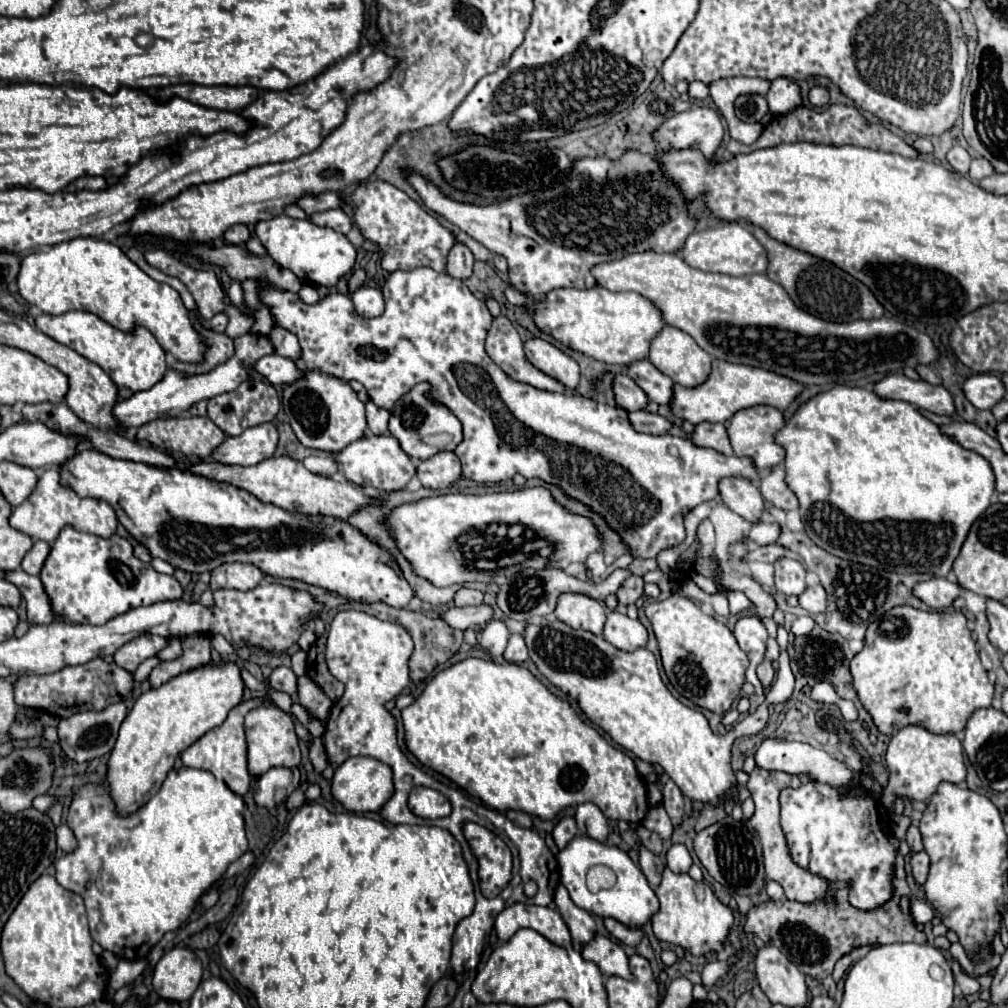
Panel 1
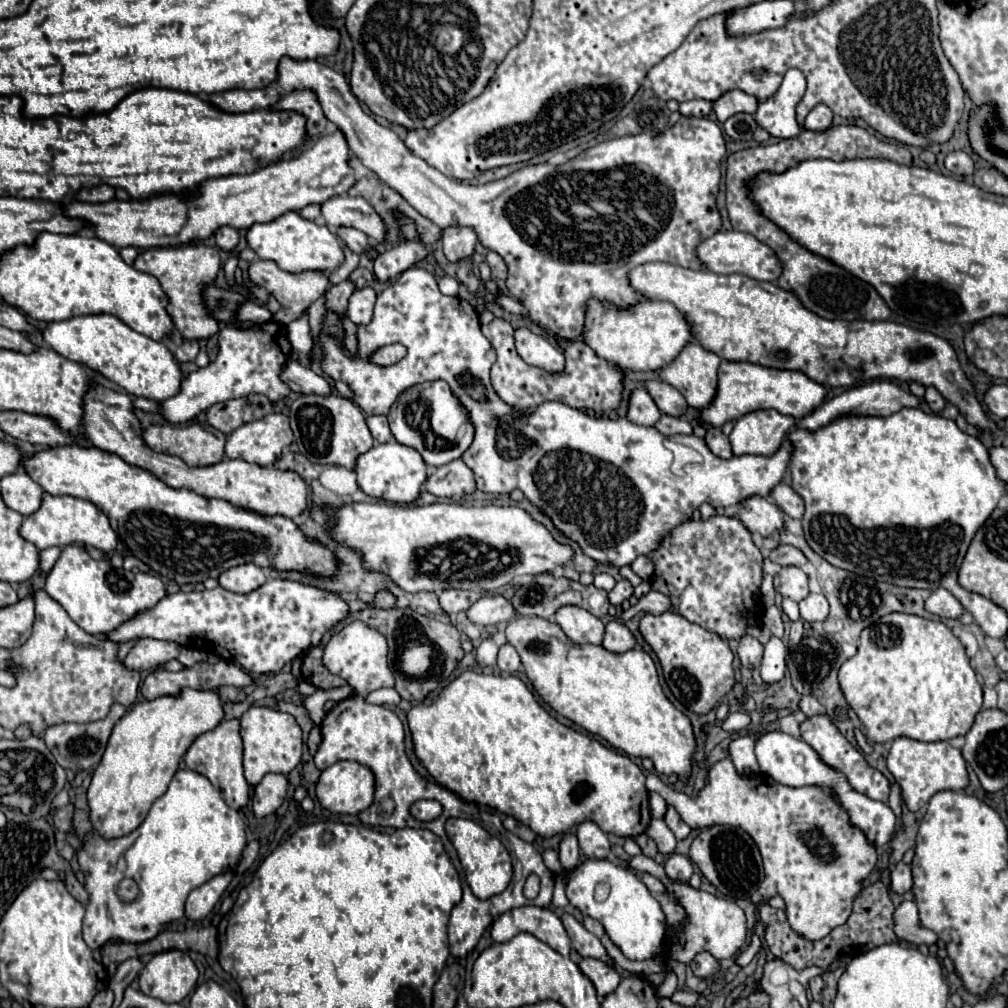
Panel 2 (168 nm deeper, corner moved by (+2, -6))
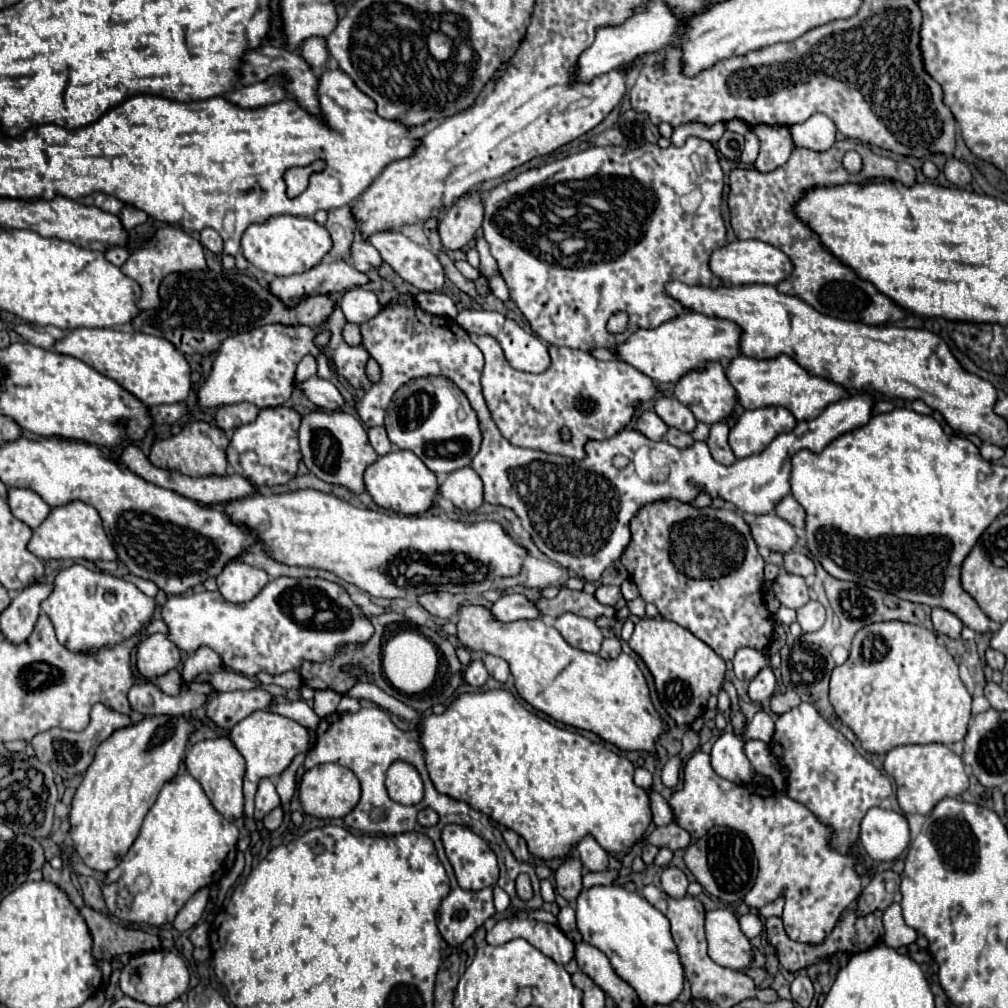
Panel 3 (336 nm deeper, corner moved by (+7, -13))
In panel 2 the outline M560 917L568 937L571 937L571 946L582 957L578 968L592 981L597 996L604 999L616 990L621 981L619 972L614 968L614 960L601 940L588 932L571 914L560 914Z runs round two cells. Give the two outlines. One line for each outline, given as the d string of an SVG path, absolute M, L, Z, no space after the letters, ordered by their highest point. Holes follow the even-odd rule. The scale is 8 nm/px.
M560 914L567 929L568 937L571 937L571 946L583 958L601 960L608 966L614 967L614 960L608 954L606 948L602 946L601 940L588 932L582 923L576 920L571 914Z
M583 958L581 961L577 966L582 974L592 981L599 998L604 999L616 990L620 984L621 976L614 967L592 958Z

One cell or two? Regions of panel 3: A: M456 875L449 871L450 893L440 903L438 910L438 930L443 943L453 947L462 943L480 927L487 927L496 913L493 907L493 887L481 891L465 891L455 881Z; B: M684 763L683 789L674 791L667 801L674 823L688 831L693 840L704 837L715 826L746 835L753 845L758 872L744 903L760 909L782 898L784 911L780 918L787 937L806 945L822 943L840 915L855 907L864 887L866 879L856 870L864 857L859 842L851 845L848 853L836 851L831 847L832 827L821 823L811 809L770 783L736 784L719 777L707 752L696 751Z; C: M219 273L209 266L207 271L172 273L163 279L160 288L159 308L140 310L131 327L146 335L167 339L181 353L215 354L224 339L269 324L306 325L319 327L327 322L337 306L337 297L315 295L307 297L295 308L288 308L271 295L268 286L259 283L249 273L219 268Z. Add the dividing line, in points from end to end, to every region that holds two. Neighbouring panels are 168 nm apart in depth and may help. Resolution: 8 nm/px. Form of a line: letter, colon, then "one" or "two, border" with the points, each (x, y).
A: one
B: one
C: one

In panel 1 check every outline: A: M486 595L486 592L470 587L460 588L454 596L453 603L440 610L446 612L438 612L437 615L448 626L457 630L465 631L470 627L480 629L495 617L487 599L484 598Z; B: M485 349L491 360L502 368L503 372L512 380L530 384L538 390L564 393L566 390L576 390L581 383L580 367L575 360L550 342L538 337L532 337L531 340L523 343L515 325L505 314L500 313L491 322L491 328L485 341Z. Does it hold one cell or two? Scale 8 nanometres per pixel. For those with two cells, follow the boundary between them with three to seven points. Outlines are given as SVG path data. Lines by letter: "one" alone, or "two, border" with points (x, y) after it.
A: two, border (486, 602), (476, 606), (452, 604)
B: two, border (523, 343), (525, 357), (540, 371), (557, 379), (566, 389)

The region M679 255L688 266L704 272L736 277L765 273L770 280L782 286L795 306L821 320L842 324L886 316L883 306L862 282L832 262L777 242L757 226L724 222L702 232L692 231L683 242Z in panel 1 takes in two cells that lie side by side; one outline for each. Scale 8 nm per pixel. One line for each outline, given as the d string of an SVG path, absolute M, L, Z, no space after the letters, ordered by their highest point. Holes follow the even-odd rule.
M724 222L702 232L692 231L683 242L679 255L688 266L695 270L726 274L728 276L745 276L747 274L765 273L767 270L767 252L752 234L751 227L738 222Z
M757 226L750 227L756 240L767 252L768 263L765 276L782 286L790 296L791 302L794 302L795 306L803 312L837 324L886 316L883 306L879 304L870 289L832 262L777 242Z

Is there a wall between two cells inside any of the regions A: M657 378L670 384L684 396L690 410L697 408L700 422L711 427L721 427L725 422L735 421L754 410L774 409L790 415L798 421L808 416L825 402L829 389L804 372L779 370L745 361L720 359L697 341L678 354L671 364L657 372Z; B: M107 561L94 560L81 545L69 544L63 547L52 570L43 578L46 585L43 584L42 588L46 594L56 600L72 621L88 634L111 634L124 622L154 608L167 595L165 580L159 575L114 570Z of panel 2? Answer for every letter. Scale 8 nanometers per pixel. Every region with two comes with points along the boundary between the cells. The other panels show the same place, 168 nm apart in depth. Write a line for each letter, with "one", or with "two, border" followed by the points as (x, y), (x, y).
A: two, border (721, 359), (717, 370), (715, 395), (711, 402), (699, 413)
B: one

